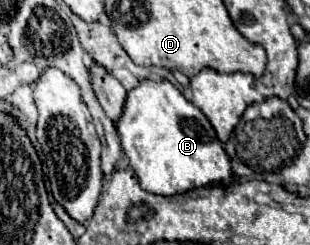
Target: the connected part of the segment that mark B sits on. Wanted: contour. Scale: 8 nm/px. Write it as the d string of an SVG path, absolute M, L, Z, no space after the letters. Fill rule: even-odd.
M142 79L134 89L126 93L124 111L116 123L116 133L120 139L122 153L128 157L132 171L138 177L138 183L142 189L154 195L176 195L184 193L196 187L204 187L210 183L226 185L232 181L232 169L228 163L228 155L222 149L214 127L206 119L206 115L192 105L168 79L154 81L154 79Z

